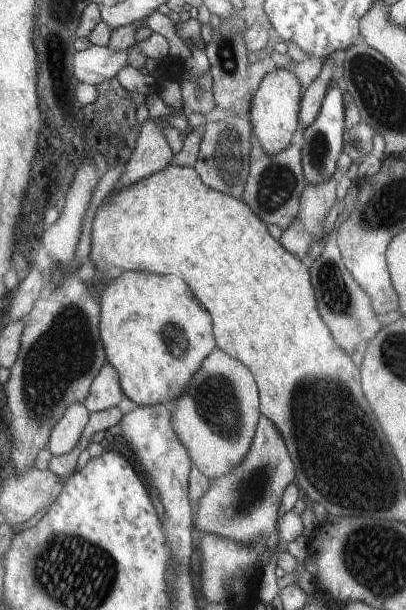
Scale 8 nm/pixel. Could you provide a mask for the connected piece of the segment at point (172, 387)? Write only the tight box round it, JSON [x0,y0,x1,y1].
[98,271,216,406]

